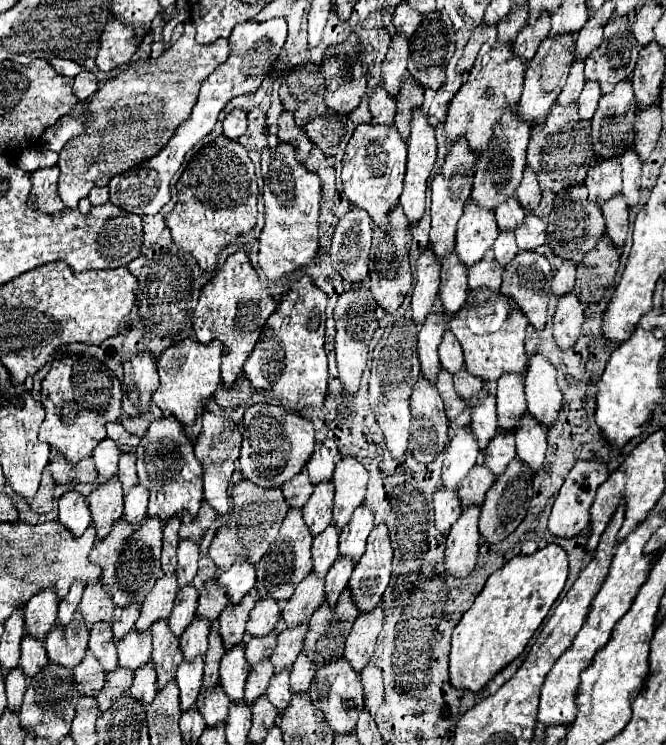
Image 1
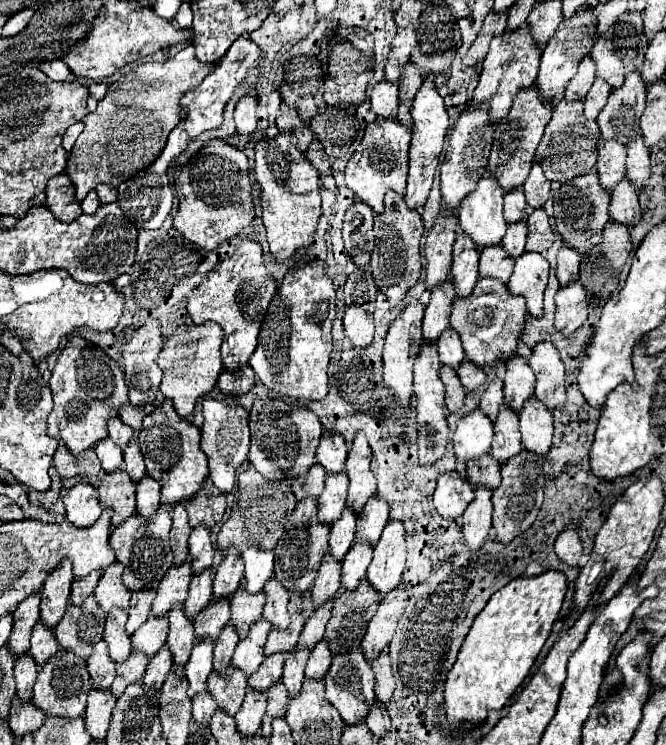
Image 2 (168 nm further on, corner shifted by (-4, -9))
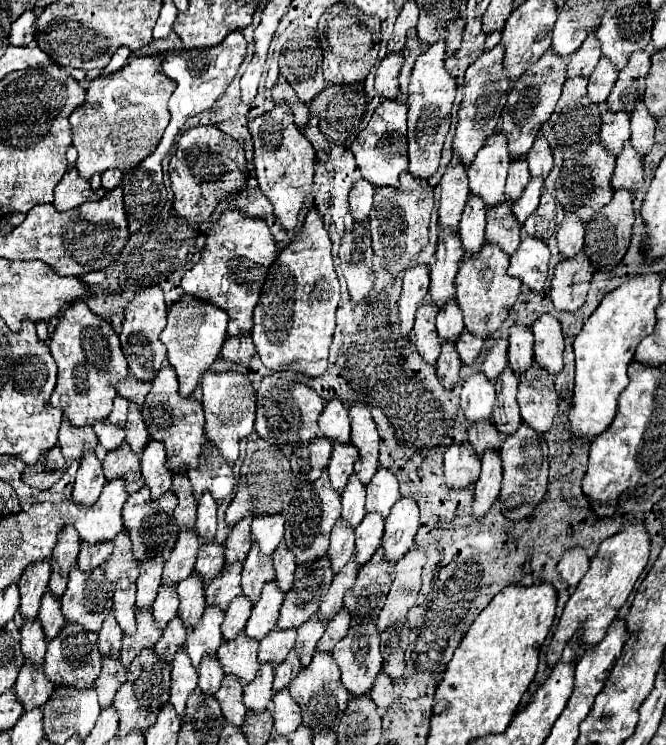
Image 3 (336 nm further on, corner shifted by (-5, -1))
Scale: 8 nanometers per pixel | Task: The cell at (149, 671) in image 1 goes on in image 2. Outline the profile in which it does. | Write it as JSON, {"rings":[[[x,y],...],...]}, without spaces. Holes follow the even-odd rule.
{"rings":[[[162,646],[160,652],[148,662],[146,676],[144,676],[144,686],[152,688],[152,690],[160,690],[160,686],[164,684],[164,678],[170,672],[170,668],[172,668],[172,656],[170,656],[168,648]]]}

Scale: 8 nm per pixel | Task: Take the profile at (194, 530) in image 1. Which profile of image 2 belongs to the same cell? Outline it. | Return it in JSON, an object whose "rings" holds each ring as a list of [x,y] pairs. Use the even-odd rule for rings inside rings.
{"rings":[[[210,478],[204,482],[200,492],[186,504],[190,528],[196,528],[196,526],[212,528],[214,524],[222,522],[224,510],[226,510],[226,496],[216,490]]]}

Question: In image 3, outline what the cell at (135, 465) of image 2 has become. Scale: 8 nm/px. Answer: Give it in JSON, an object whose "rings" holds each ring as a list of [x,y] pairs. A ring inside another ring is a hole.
{"rings":[[[131,402],[129,404],[129,416],[127,416],[127,424],[125,424],[125,434],[127,434],[127,442],[131,444],[131,450],[135,454],[141,454],[145,444],[149,442],[149,432],[147,432],[147,426],[141,418],[141,408]]]}

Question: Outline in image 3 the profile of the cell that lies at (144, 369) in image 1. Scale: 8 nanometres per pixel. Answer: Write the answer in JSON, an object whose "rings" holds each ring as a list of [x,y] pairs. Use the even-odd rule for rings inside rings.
{"rings":[[[149,286],[139,290],[135,298],[125,306],[125,320],[119,338],[121,338],[123,354],[129,362],[129,370],[137,380],[151,382],[159,372],[159,368],[163,366],[163,362],[167,360],[167,350],[159,340],[159,334],[165,328],[165,316],[167,316],[167,308],[163,300],[163,290],[159,286]]]}

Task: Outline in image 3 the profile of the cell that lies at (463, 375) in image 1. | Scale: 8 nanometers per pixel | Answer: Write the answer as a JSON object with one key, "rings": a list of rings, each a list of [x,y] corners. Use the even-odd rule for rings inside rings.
{"rings":[[[467,330],[461,332],[461,338],[455,340],[457,352],[461,356],[463,364],[473,364],[479,358],[479,350],[483,348],[483,338],[477,338],[475,334],[469,334]]]}

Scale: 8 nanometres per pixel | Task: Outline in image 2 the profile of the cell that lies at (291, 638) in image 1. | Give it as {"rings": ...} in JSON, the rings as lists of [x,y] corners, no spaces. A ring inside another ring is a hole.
{"rings":[[[326,602],[324,606],[320,606],[304,624],[302,628],[302,634],[300,634],[300,640],[296,644],[294,650],[304,650],[304,648],[314,648],[320,640],[322,640],[322,634],[324,634],[324,626],[330,618],[330,610],[332,610],[332,602]]]}

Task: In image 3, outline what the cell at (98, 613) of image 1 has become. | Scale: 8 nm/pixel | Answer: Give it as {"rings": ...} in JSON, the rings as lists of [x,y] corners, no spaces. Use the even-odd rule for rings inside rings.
{"rings":[[[121,530],[121,534],[117,534],[117,538],[113,542],[115,542],[115,550],[109,556],[109,560],[105,562],[107,580],[115,582],[115,580],[119,580],[121,574],[127,574],[135,582],[139,576],[139,566],[137,566],[137,560],[133,558],[129,534],[125,534],[125,530]]]}

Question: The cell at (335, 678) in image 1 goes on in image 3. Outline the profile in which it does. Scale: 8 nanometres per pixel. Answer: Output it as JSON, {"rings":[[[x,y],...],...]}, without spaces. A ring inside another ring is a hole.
{"rings":[[[367,620],[363,624],[351,624],[349,634],[341,642],[337,642],[337,646],[333,648],[333,658],[341,668],[341,680],[343,680],[345,688],[349,690],[349,694],[355,694],[355,696],[369,694],[373,680],[377,678],[377,674],[381,672],[381,666],[383,666],[381,638],[379,638],[375,620]]]}

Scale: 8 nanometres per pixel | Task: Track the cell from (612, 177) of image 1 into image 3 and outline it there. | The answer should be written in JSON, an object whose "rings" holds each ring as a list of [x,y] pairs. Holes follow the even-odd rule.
{"rings":[[[605,108],[599,138],[613,156],[619,156],[623,144],[629,140],[629,114],[627,112],[611,112]]]}

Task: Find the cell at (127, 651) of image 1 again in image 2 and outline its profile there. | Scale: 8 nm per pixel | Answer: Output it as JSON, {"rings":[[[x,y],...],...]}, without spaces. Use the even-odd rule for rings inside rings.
{"rings":[[[148,618],[134,634],[132,634],[132,650],[142,652],[146,658],[152,658],[166,642],[168,620],[166,618]]]}

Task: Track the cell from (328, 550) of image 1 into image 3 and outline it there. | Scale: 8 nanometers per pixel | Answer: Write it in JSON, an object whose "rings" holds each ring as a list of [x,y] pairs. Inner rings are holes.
{"rings":[[[353,474],[341,492],[343,498],[343,514],[341,518],[345,520],[347,526],[357,528],[365,516],[365,484]]]}

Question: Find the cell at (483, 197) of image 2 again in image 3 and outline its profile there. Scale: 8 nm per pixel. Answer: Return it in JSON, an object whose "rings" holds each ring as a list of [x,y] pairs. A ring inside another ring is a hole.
{"rings":[[[495,130],[495,134],[485,140],[485,146],[475,154],[473,162],[467,168],[469,188],[473,194],[481,196],[487,202],[487,208],[497,206],[503,198],[509,162],[511,158],[505,134],[501,134],[501,130]]]}

